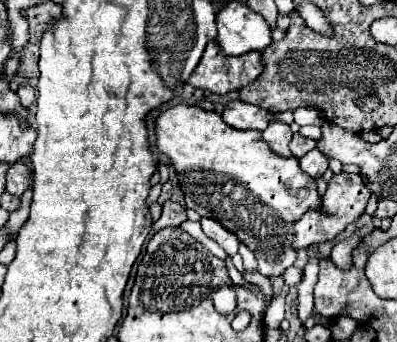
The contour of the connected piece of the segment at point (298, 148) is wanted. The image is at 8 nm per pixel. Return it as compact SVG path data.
M293 134L291 142L289 142L289 148L291 148L293 156L299 158L299 156L303 156L303 154L307 154L309 150L315 148L315 140L305 138L305 136L301 136L301 134Z

